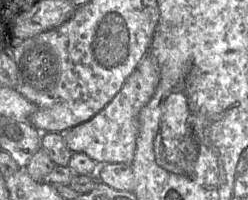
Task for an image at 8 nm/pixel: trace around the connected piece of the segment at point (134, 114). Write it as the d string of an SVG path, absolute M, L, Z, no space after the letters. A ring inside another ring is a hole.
M148 52L139 63L139 65L135 68L135 70L131 73L131 75L126 79L120 91L103 109L101 109L88 121L78 124L66 132L58 132L63 134L67 148L72 153L85 153L98 165L107 163L131 164L135 155L136 141L139 130L138 116L141 109L150 101L154 95L159 80L160 68L158 62L156 58Z

